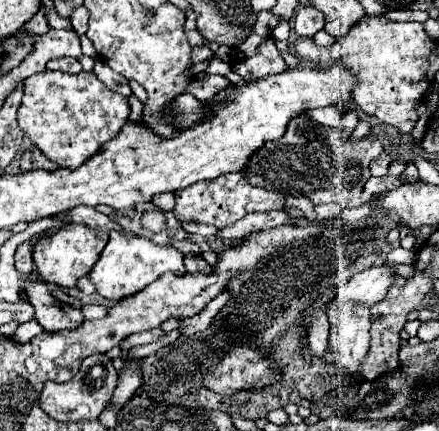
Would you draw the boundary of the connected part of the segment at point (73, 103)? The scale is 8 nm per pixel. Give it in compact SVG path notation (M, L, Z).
M43 71L25 79L25 95L19 107L21 131L59 167L77 169L103 143L117 137L127 123L127 97L109 91L95 73L81 71L77 75L63 71Z

